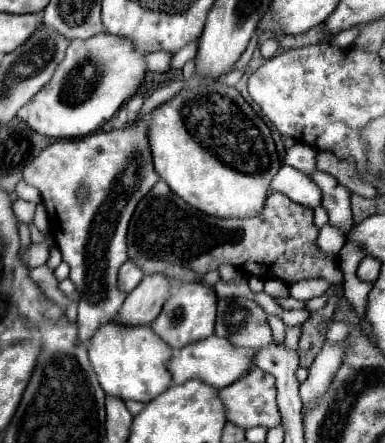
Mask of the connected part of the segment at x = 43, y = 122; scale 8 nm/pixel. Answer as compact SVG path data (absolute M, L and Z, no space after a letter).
M92 36L90 40L72 40L66 58L56 68L52 80L28 102L18 110L18 118L26 122L34 132L48 136L48 138L78 138L90 132L96 132L104 122L108 122L114 112L128 100L146 74L144 54L140 54L130 40L122 40L120 36Z

